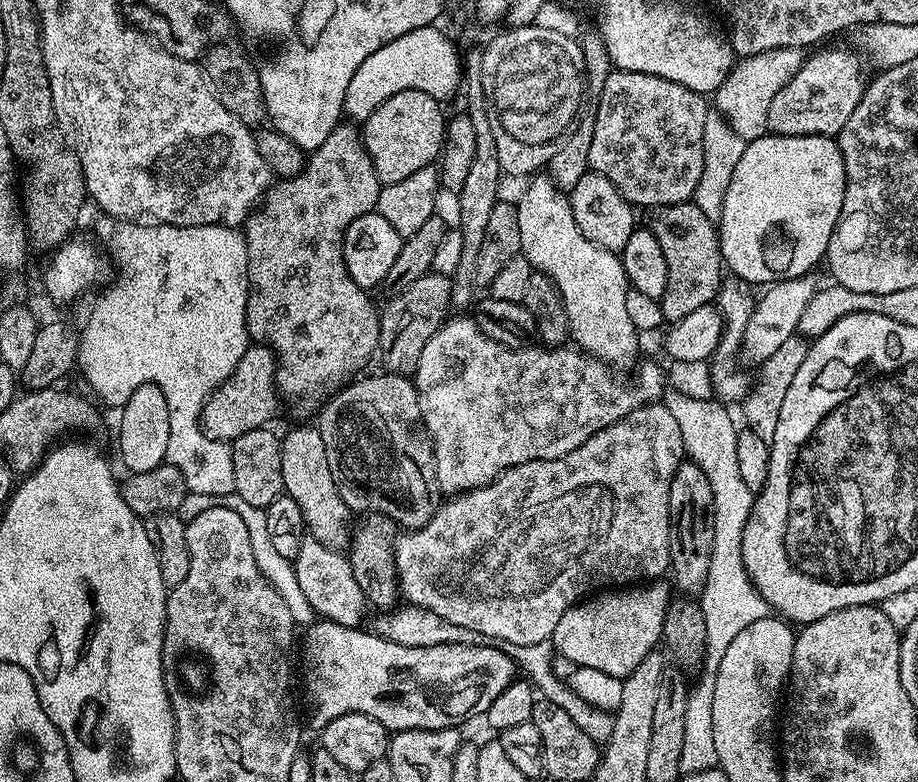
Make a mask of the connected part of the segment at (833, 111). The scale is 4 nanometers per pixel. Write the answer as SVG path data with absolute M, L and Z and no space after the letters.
M823 48L816 50L821 52L813 51L813 56L809 55L805 59L798 74L794 74L794 78L790 78L790 82L786 82L786 86L782 86L778 94L774 94L774 102L770 102L768 115L769 133L778 136L835 137L842 130L842 126L846 126L846 118L854 114L854 106L858 106L866 87L864 68L860 65L859 58L848 48Z

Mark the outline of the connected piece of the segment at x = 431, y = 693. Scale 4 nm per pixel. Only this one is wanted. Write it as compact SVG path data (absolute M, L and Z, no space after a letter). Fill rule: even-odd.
M326 619L313 623L305 631L308 633L304 636L304 684L316 711L317 725L334 722L334 718L342 718L347 712L357 712L382 722L392 734L460 726L471 716L487 714L490 702L494 702L494 698L498 698L498 694L502 694L502 690L506 690L506 686L518 676L517 666L505 649L488 642L411 648L390 642L384 636L376 635L375 631L364 631L363 627L346 628Z

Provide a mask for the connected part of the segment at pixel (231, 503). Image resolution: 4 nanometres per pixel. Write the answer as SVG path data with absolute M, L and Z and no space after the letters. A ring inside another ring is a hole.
M189 492L186 498L183 499L182 506L178 509L178 512L183 519L189 520L197 517L198 514L205 510L214 508L234 510L242 518L242 522L246 523L246 530L249 531L250 546L254 549L254 558L258 562L258 570L271 582L274 590L278 590L282 602L286 602L286 610L290 610L293 625L311 625L314 620L314 613L310 602L306 602L306 594L302 594L302 586L298 586L296 565L293 561L282 558L282 554L278 554L278 550L274 547L270 538L270 530L266 523L265 509L251 506L250 502L243 501L242 496L236 493L230 495L208 495Z

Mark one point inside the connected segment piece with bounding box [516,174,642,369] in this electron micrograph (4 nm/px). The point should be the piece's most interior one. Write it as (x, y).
(591, 279)

